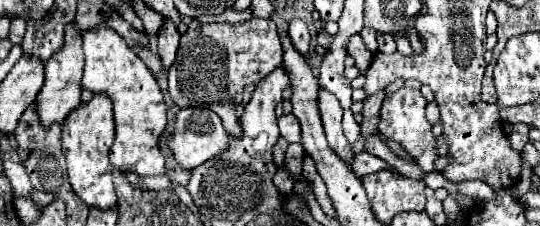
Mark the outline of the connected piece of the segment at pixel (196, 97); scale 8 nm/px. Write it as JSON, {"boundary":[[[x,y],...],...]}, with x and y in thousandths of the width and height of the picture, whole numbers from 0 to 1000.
{"boundary":[[[357,84],[350,102],[346,146],[335,164],[335,199],[331,199],[331,235],[324,261],[324,288],[317,288],[313,305],[313,412],[317,438],[328,473],[361,473],[361,465],[376,465],[391,491],[398,491],[409,535],[417,580],[428,606],[443,606],[443,527],[435,509],[439,465],[446,465],[450,438],[450,394],[457,376],[476,376],[483,350],[491,350],[502,314],[509,314],[520,288],[520,181],[517,181],[517,137],[506,84],[465,84],[454,102],[380,102],[380,119],[372,119],[372,102],[365,84]]]}

